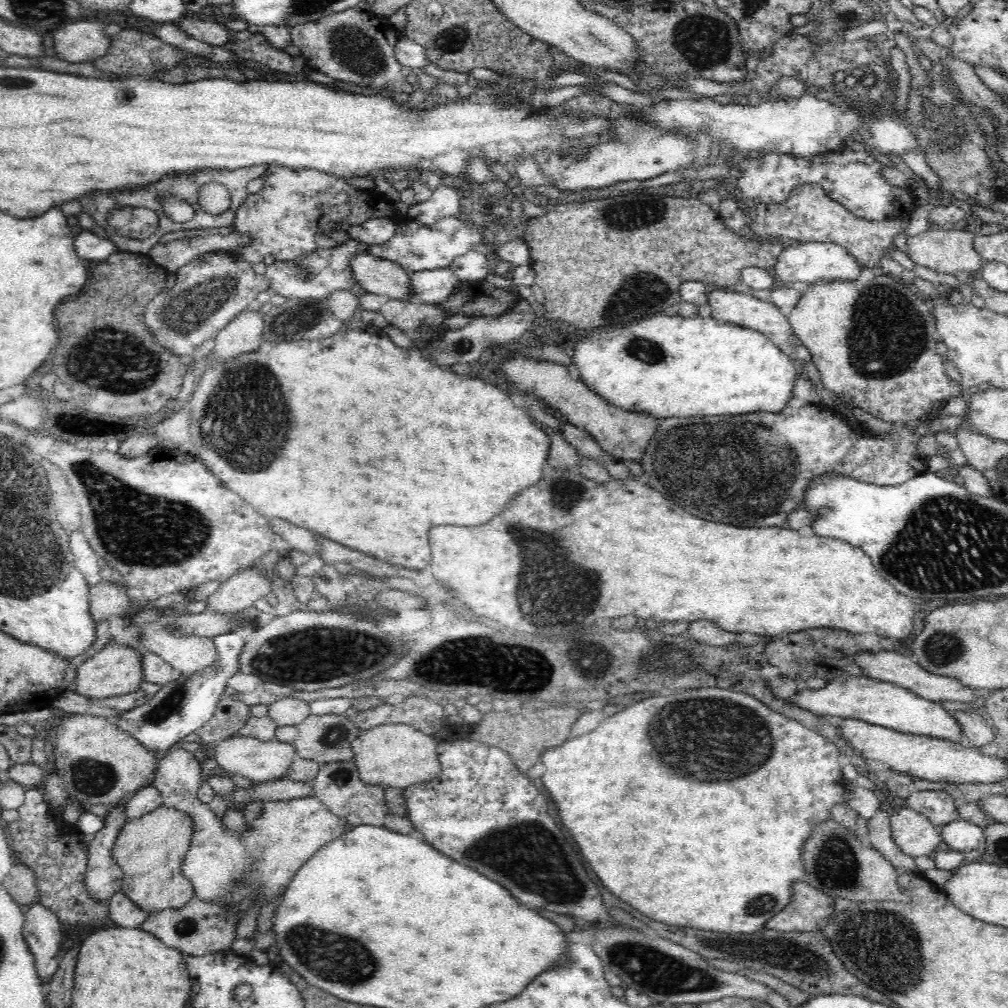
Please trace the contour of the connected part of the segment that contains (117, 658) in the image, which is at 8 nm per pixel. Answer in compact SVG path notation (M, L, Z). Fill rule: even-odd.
M112 640L93 656L88 657L76 672L75 692L88 698L100 700L121 694L132 694L143 681L142 654L130 645L117 644Z

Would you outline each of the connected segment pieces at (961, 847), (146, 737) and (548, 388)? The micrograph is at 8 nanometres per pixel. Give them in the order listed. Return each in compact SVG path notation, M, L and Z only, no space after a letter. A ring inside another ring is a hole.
M961 819L942 826L939 832L949 850L956 852L981 850L985 839L984 828Z
M228 632L213 637L213 641L215 661L209 667L191 675L176 674L169 683L161 686L152 699L143 703L135 702L131 710L119 712L118 716L110 716L108 719L158 754L179 746L187 735L202 728L214 716L216 706L226 692L228 678L240 671L240 654L246 644L245 638L236 632Z
M518 356L518 360L508 362L504 366L508 374L506 379L510 384L520 389L524 395L535 394L551 411L558 410L564 418L568 418L568 423L588 431L599 442L604 453L622 462L628 460L640 463L643 460L648 444L658 432L657 419L608 404L602 397L586 389L579 378L573 380L568 366L556 362L536 361L523 356Z

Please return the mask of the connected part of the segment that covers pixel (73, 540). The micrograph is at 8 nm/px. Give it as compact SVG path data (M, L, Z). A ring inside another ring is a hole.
M82 528L70 534L70 550L72 551L75 565L86 577L89 586L95 585L100 579L100 564L102 563L92 545L86 539Z

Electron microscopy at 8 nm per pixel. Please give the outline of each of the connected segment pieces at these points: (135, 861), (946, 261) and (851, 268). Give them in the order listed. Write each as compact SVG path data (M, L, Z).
M164 805L140 818L127 820L110 849L111 857L122 871L122 892L149 913L183 907L194 895L192 881L185 876L183 865L196 832L189 812Z
M933 227L920 234L914 234L906 239L907 256L916 264L928 267L937 272L954 274L955 272L968 272L970 275L979 274L984 260L974 248L974 238L979 230L954 230L950 227Z
M797 242L789 243L789 245L778 256L778 262L771 269L774 276L776 276L779 285L786 286L789 283L796 281L811 283L819 281L820 279L856 279L858 276L862 276L864 272L864 266L860 264L860 261L856 260L850 251L846 250L846 247L834 244L833 242Z

